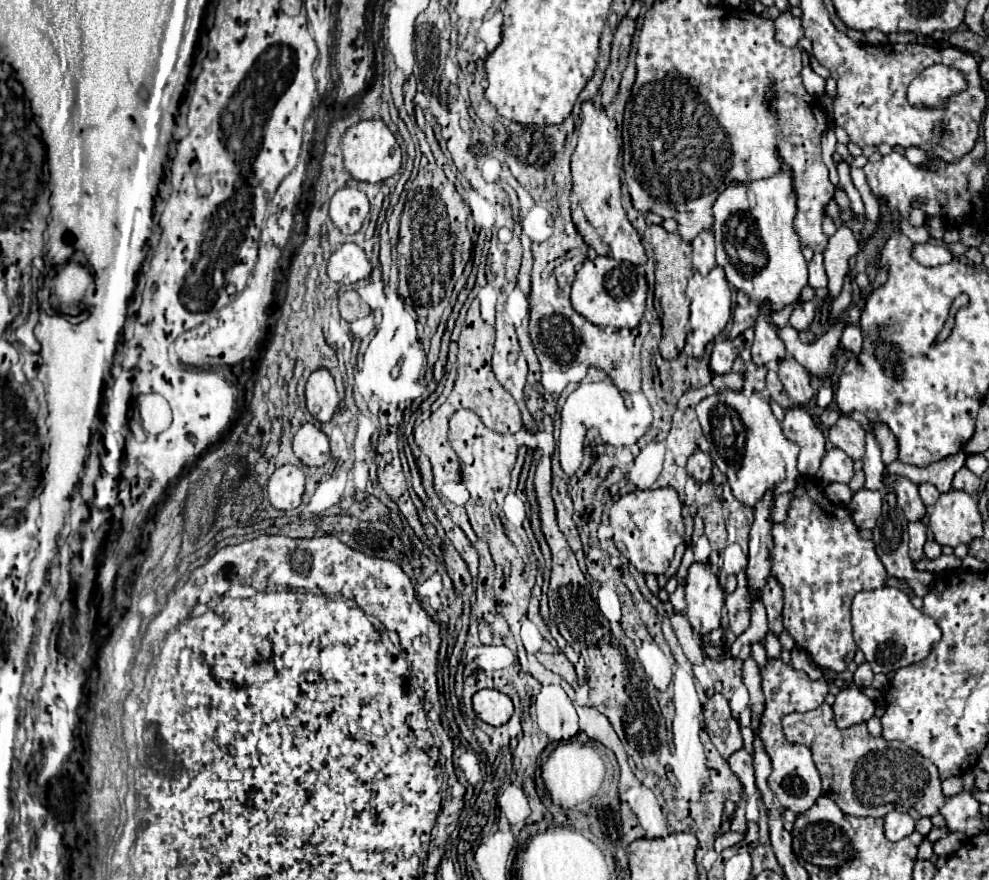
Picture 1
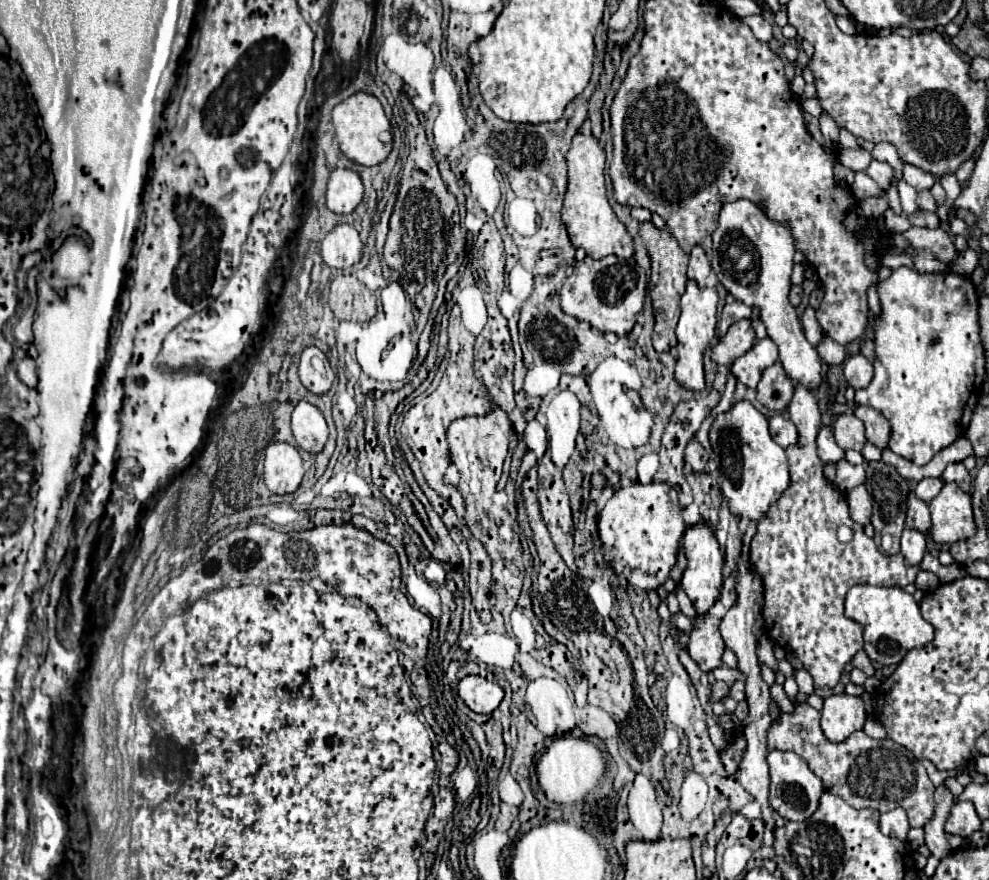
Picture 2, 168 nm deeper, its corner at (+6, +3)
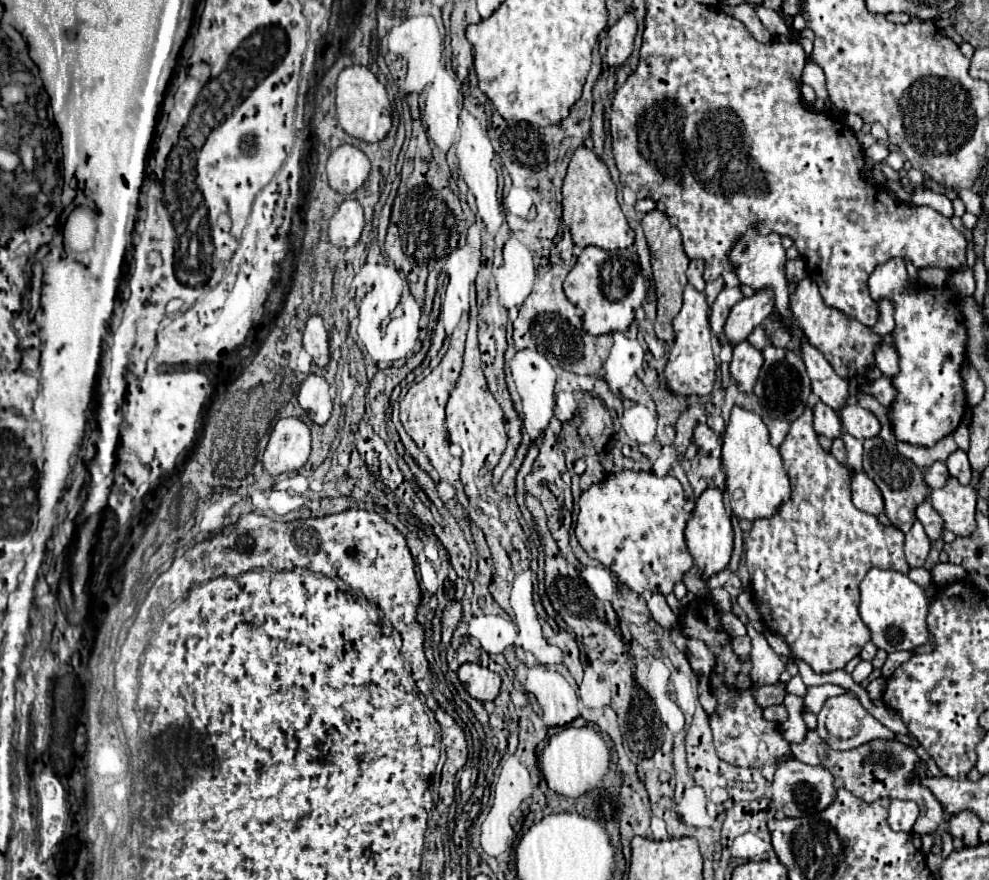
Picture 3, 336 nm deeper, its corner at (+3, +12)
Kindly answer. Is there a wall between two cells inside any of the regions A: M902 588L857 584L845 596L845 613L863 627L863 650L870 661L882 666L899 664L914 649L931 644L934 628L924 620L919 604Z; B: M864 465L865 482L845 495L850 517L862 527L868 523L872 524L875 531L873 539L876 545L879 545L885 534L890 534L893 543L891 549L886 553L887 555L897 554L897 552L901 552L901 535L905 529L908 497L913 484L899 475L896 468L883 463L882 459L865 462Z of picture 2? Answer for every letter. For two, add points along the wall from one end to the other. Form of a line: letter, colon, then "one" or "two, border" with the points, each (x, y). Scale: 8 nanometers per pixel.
A: one
B: two, border (864, 484), (872, 498), (871, 522)

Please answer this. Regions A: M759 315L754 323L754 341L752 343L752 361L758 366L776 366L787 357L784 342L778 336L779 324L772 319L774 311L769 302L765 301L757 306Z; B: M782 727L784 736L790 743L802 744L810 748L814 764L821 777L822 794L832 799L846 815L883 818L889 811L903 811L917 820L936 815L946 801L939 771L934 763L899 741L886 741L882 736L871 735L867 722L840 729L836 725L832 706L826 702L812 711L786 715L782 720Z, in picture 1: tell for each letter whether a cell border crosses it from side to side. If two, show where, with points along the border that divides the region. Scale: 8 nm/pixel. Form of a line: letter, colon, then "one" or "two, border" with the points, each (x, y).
A: one
B: one

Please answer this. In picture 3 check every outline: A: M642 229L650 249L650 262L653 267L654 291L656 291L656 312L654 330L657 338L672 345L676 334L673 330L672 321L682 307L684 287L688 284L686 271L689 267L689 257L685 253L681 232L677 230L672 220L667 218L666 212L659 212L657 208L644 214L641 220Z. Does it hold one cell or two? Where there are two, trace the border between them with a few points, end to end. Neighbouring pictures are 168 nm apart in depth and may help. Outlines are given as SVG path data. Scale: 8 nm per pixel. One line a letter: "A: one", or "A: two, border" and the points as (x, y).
A: one

